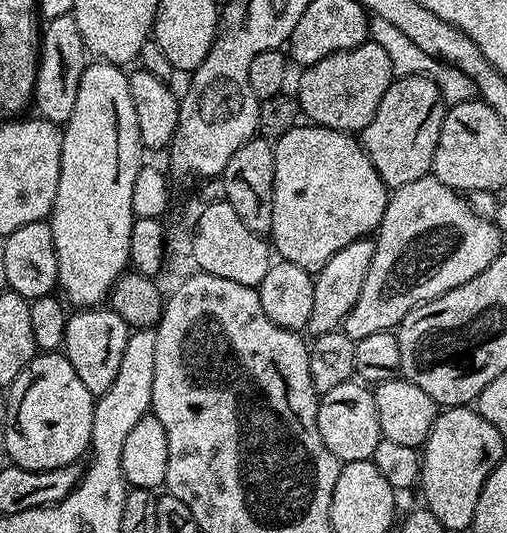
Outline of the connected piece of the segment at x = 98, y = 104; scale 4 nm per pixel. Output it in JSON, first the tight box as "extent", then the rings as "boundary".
{"extent":[49,60,141,307],"boundary":[[[100,60],[88,64],[77,87],[73,115],[62,130],[59,186],[49,224],[59,268],[57,285],[75,307],[102,306],[131,259],[131,200],[133,179],[141,168],[141,146],[127,79],[120,66]]]}

